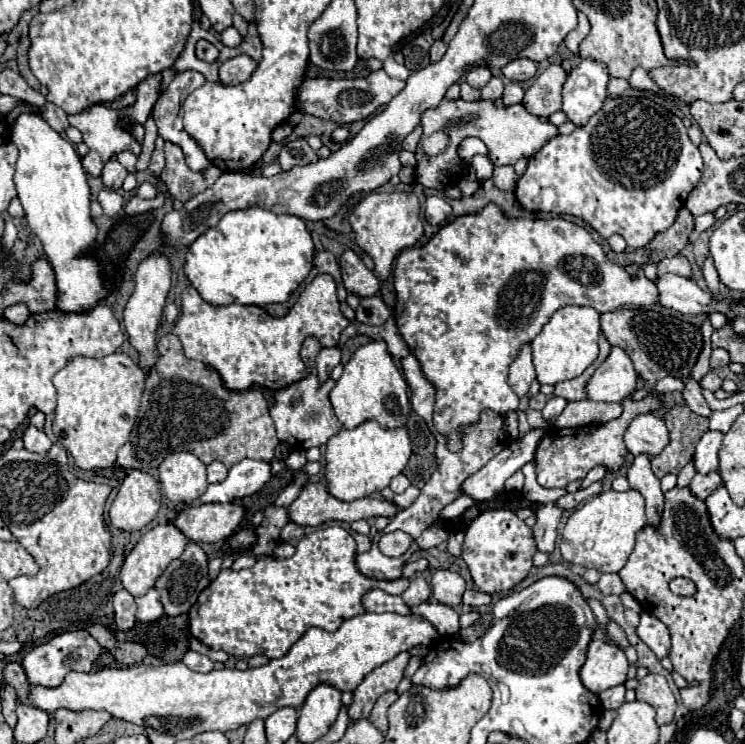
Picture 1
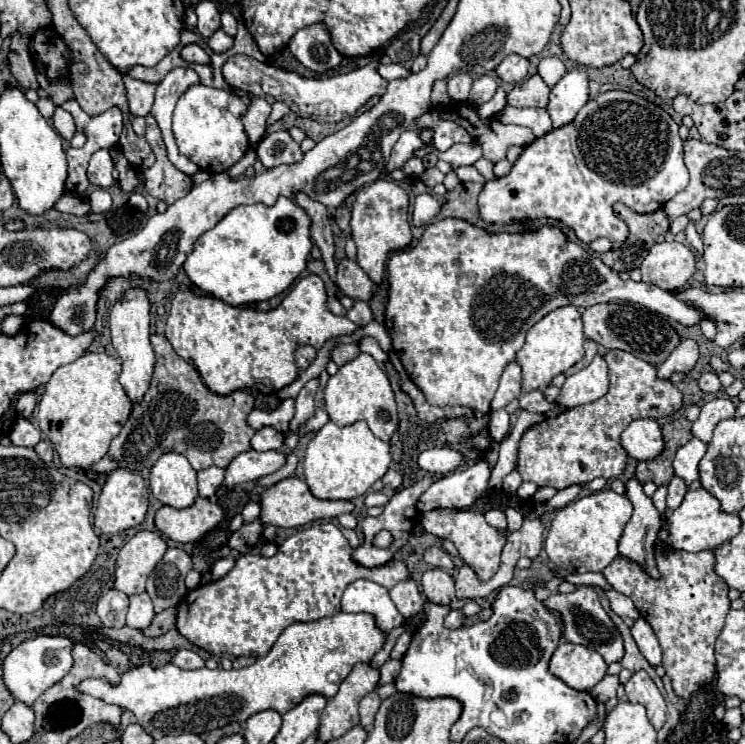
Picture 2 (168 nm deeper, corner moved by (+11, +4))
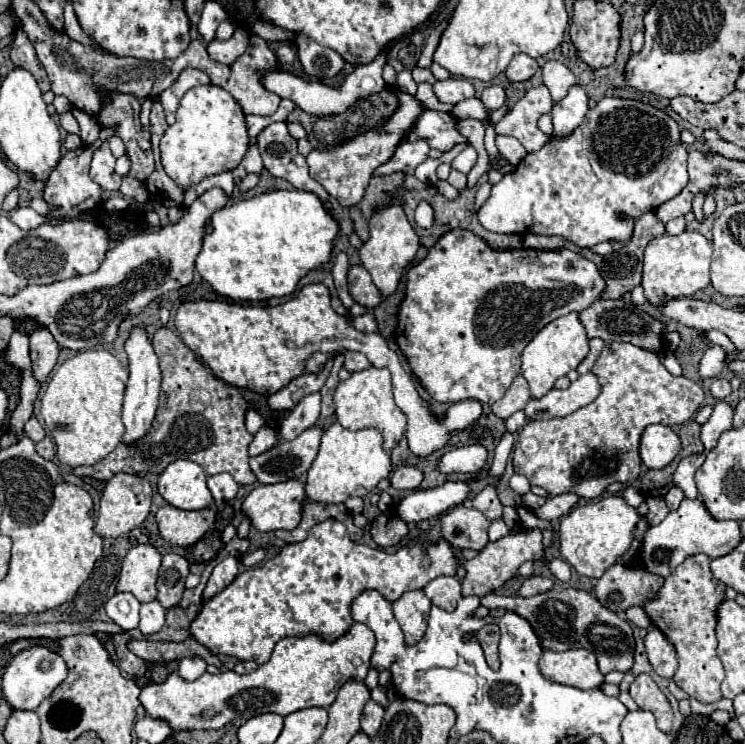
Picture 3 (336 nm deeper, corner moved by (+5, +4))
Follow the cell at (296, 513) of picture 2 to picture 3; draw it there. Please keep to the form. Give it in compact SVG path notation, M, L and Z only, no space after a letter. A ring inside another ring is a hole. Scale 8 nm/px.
M288 479L276 485L258 485L244 499L242 511L250 517L258 531L290 531L302 521L304 501L304 483L298 479Z

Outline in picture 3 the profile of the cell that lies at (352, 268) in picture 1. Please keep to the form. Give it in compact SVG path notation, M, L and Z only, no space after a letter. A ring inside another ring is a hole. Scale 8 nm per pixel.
M362 265L350 267L350 271L348 271L348 289L350 289L350 295L354 297L354 301L368 307L368 309L374 309L382 301L380 291L376 289L376 285L372 283L370 273Z

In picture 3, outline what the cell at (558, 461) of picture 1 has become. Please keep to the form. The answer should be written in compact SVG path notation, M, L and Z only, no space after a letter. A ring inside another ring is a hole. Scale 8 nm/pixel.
M630 343L606 345L592 373L598 375L602 393L590 405L562 419L528 421L518 433L514 471L550 495L578 493L584 499L596 499L614 481L634 481L640 475L638 443L644 427L652 423L686 423L704 401L704 391L698 383L670 375L656 353Z

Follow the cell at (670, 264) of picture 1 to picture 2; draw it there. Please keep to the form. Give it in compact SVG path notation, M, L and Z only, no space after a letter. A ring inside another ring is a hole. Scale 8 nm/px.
M668 235L666 241L652 245L644 257L640 265L642 281L664 291L678 291L690 277L694 277L696 263L694 251Z

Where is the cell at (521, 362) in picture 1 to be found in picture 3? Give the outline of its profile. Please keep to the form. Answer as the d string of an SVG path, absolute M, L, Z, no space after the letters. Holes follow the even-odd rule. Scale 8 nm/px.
M518 375L514 379L514 383L508 387L508 391L504 393L502 399L498 399L492 405L492 413L500 419L508 419L512 413L524 409L526 401L530 399L530 391L528 391L528 383L522 375Z

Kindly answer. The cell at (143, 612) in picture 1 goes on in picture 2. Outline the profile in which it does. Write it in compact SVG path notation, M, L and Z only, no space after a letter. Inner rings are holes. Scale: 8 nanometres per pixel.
M140 593L140 595L132 595L130 597L130 609L126 615L126 625L132 629L146 629L150 627L152 619L154 619L154 609L152 609L152 601L148 597L148 593Z

